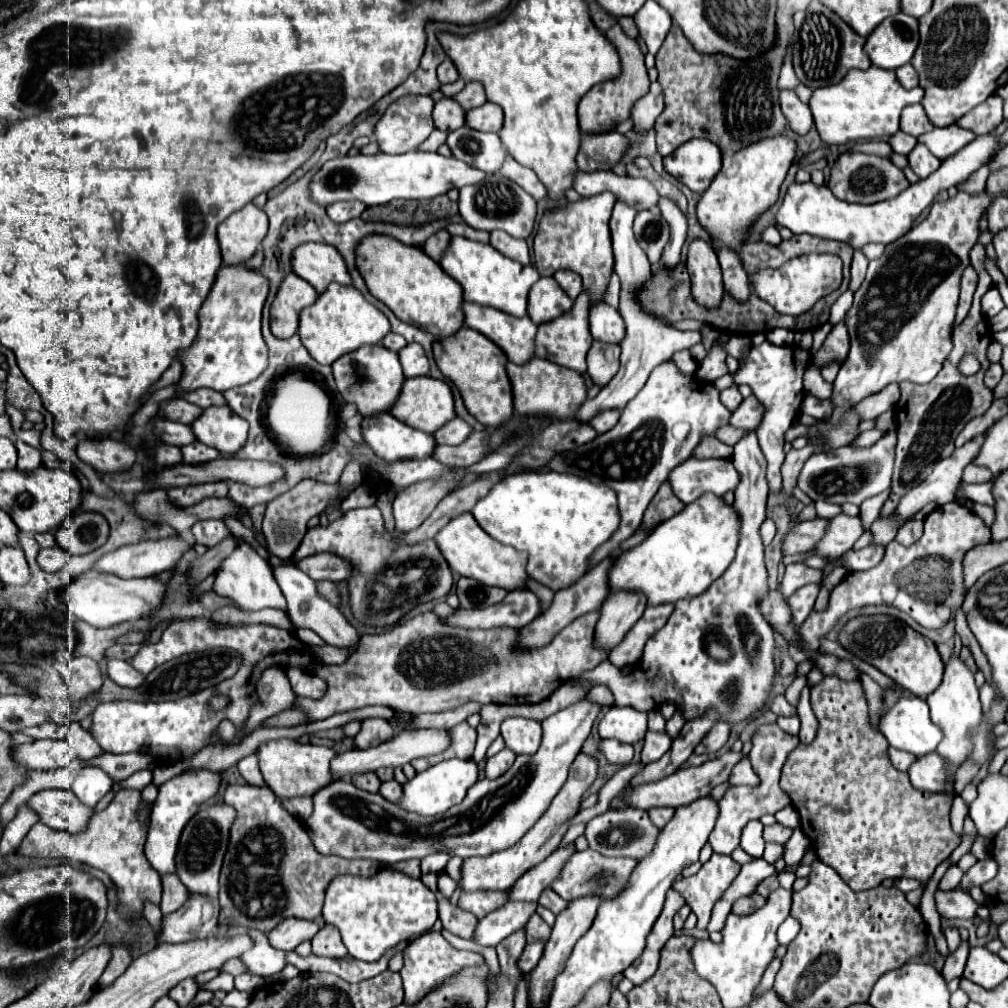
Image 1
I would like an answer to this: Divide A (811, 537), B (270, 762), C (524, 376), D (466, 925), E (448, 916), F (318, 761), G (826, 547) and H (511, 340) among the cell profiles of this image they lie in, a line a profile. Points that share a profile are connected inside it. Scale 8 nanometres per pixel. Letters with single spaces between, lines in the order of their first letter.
A
B F
C
D E
G
H

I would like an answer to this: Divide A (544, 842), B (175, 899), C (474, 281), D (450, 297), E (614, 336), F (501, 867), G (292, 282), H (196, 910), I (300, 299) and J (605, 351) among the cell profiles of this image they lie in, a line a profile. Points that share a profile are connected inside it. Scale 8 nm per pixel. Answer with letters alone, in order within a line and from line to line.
A F
B
C
D
E
G I
H
J

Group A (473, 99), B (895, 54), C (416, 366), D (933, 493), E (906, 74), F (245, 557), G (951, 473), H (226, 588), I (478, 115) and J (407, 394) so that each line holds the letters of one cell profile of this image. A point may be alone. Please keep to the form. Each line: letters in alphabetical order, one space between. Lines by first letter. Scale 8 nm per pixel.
A
B
C
D G
E
F H
I
J

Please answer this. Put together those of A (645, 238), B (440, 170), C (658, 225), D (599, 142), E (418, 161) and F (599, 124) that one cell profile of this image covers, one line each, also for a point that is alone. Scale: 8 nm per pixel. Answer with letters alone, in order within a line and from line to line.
A C
B E
D
F

